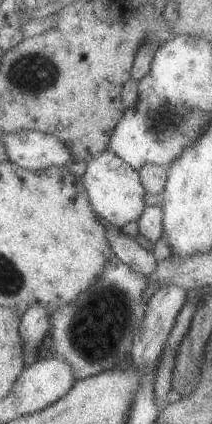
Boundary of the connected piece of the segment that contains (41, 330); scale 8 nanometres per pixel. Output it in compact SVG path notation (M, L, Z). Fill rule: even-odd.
M39 304L29 307L23 314L23 321L19 325L19 335L26 351L29 350L29 347L33 349L33 347L41 345L41 341L45 339L47 331L51 327L50 320L51 317L46 312L46 309Z

